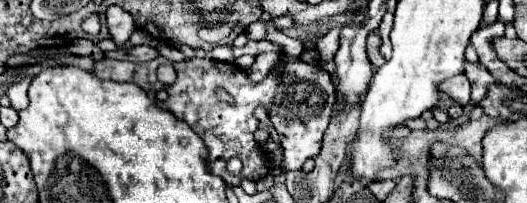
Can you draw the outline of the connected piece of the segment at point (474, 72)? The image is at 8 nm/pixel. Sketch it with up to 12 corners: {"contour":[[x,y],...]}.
{"contour":[[466,63],[464,73],[472,83],[472,103],[478,105],[496,83],[480,63]]}

